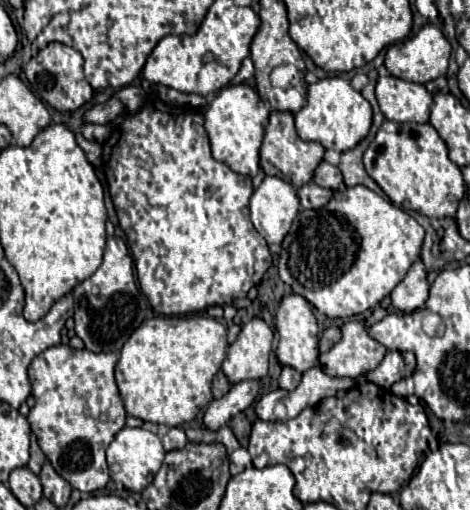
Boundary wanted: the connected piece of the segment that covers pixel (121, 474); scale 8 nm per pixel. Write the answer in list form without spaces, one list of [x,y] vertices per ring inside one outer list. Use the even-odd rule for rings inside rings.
[[[122,428],[112,444],[108,446],[106,450],[106,456],[108,456],[108,468],[110,468],[110,478],[114,482],[122,482],[128,490],[134,490],[134,492],[142,492],[156,476],[156,472],[160,470],[162,462],[164,462],[164,456],[166,456],[166,450],[160,442],[160,438],[144,428]]]

